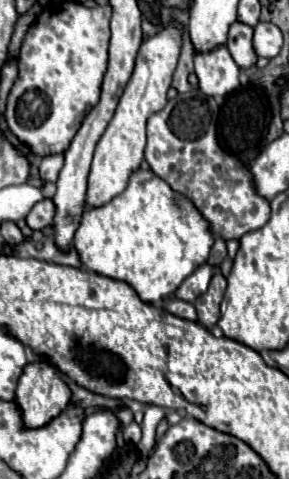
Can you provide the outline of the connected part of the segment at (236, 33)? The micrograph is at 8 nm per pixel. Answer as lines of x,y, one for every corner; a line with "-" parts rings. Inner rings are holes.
236,21
230,27
228,51
230,51
232,59
236,61
236,65
242,69
248,69
248,67
256,65
256,61
258,61
258,55
256,55
254,45
252,45
252,35
254,35
254,29
246,27
244,23

